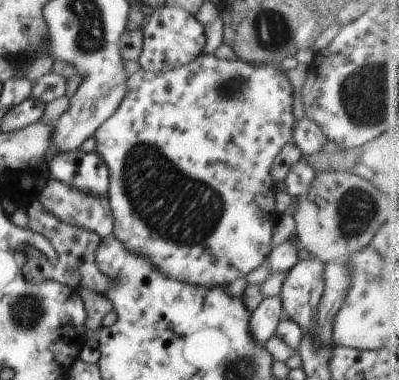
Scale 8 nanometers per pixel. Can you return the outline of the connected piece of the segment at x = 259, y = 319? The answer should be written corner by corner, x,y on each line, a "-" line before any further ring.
280,296
263,298
249,321
253,341
261,347
266,345
267,341
276,335
276,327
283,316
284,309

